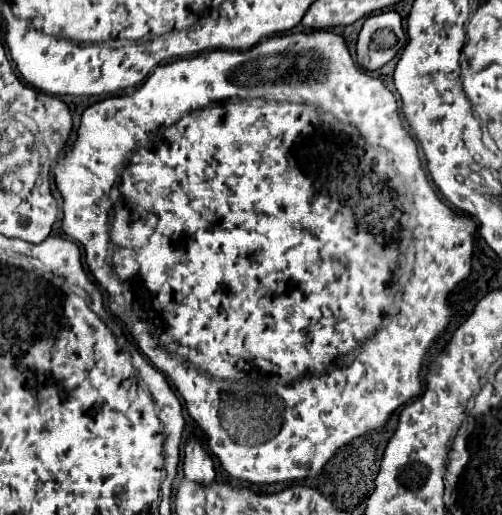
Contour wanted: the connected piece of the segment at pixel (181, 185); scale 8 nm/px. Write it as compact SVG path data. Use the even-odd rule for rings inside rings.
M328 30L298 32L298 34L280 34L280 36L266 38L264 42L256 44L254 48L250 48L250 50L246 50L246 52L228 52L228 50L216 52L216 50L214 50L214 52L202 52L202 54L198 54L198 56L194 56L194 58L178 58L178 60L174 60L174 62L168 62L168 64L158 66L158 68L152 72L152 76L150 76L140 88L136 88L132 94L110 96L110 98L100 100L100 102L96 102L96 104L92 104L90 108L84 110L82 122L80 122L80 128L78 128L78 132L76 132L76 140L74 140L72 148L64 154L64 158L60 158L60 160L56 162L54 182L56 182L56 188L58 188L60 196L62 196L62 200L64 200L64 204L62 204L62 210L64 210L62 232L64 232L68 238L78 240L78 242L84 246L86 264L88 264L90 272L94 274L94 278L96 278L96 282L98 282L100 288L107 292L108 308L111 314L116 316L115 318L121 320L124 326L128 326L129 335L134 342L136 342L139 351L144 354L146 358L150 358L150 362L154 362L154 366L156 366L160 372L164 372L164 374L170 378L170 382L174 384L174 388L176 388L176 390L180 392L180 396L184 398L188 414L192 416L192 420L194 420L194 422L198 424L198 428L202 430L204 442L206 442L208 450L220 460L224 472L228 472L232 478L250 482L250 484L254 484L254 486L278 484L278 482L294 482L294 480L304 480L304 478L316 478L316 476L322 472L322 468L326 466L326 462L334 456L334 452L336 452L338 448L342 448L342 446L348 444L346 440L364 436L364 434L368 434L368 432L380 432L380 430L386 426L388 418L392 416L392 412L394 412L398 406L406 404L410 398L416 398L416 396L420 394L420 390L422 390L420 370L422 370L424 358L426 358L428 350L430 350L430 348L438 342L438 338L444 334L444 330L448 328L450 318L452 318L452 308L450 308L450 304L448 304L448 294L450 294L464 278L468 278L468 276L470 276L470 270L472 270L472 248L474 248L474 236L472 236L472 234L474 234L474 230L476 230L472 218L470 218L470 216L458 216L456 212L452 212L452 210L440 200L437 192L430 186L430 182L428 182L428 178L426 178L426 172L422 170L422 162L418 156L418 146L416 146L416 142L412 140L412 136L410 136L407 128L404 128L404 122L402 122L402 116L400 116L400 112L398 112L398 102L396 102L394 94L392 94L378 78L364 74L364 72L356 66L356 62L352 60L352 56L350 56L350 52L348 52L348 48L346 48L344 38L338 36L338 34L334 34L334 32L328 32ZM316 108L318 108L320 112L326 112L326 114L334 116L336 120L342 120L342 122L326 122L324 116L322 116ZM350 124L358 126L358 130L360 130L362 136L360 136L356 130L352 130ZM152 130L158 130L158 132L154 134L154 138L148 142L148 146L140 146L140 142L144 142L144 138L148 138L148 134L152 134ZM396 170L404 176L406 182L398 176ZM336 178L338 178L338 212L336 212L336 198L334 198L334 186L336 186L334 180L336 180ZM108 206L112 206L112 212L110 212L110 238L108 238ZM170 354L178 356L178 358L184 360L184 362L190 362L190 366L182 366L182 362L170 362ZM248 372L254 372L254 374L256 374L256 392L250 392L250 390L248 390L248 392L246 392L246 390L234 392L234 390L232 390L234 384L228 384L228 382L214 382L214 378L216 378L216 380L238 380L246 376ZM202 376L206 378L206 382L200 382ZM280 378L286 378L289 382L287 384L290 384L292 380L296 380L296 378L302 378L302 380L292 382L292 386L280 386L280 383L283 384L283 380Z

